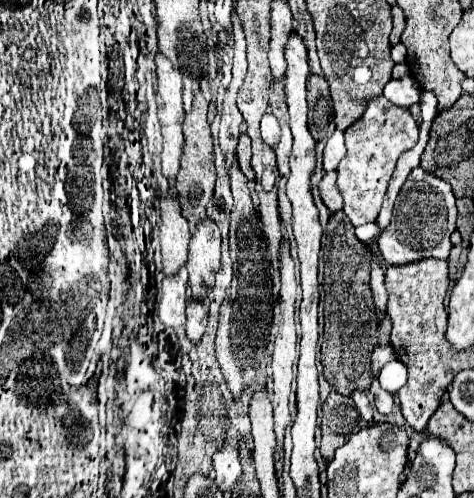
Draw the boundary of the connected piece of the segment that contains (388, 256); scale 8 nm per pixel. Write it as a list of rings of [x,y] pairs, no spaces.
[[[417,167],[409,173],[407,181],[403,183],[397,195],[389,227],[377,239],[379,251],[389,265],[405,265],[425,257],[447,259],[453,247],[449,235],[455,231],[455,219],[457,219],[457,207],[451,185],[435,177],[433,173],[427,173],[421,167]]]

